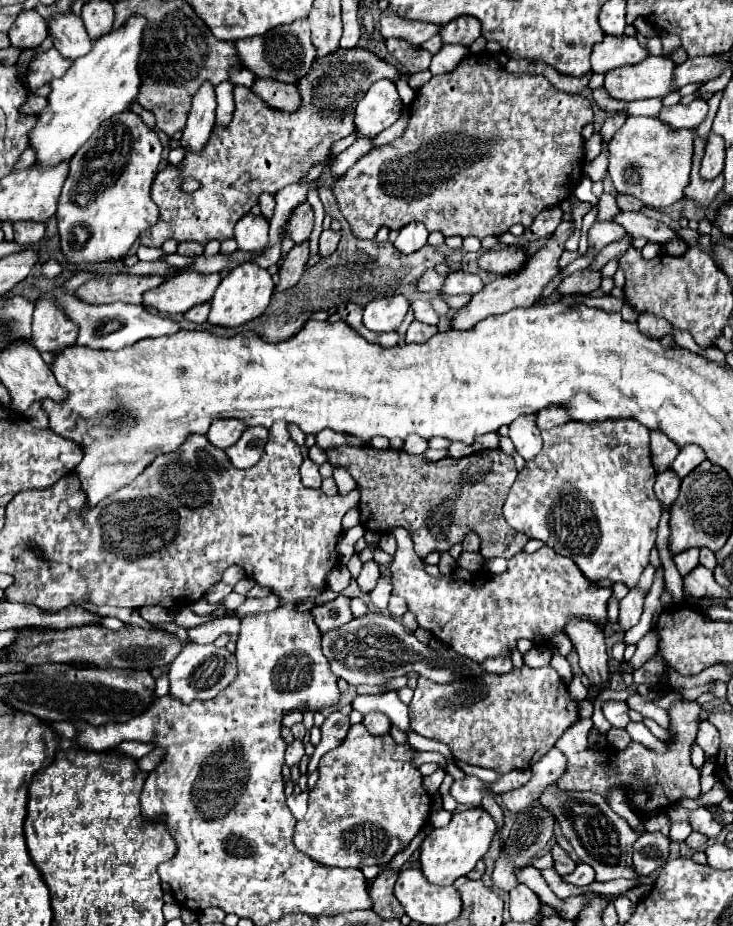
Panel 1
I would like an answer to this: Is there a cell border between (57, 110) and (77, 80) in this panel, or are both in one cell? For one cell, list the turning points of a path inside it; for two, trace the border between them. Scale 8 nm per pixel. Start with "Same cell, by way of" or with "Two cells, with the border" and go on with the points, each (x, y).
Same cell, by way of (62, 101)

